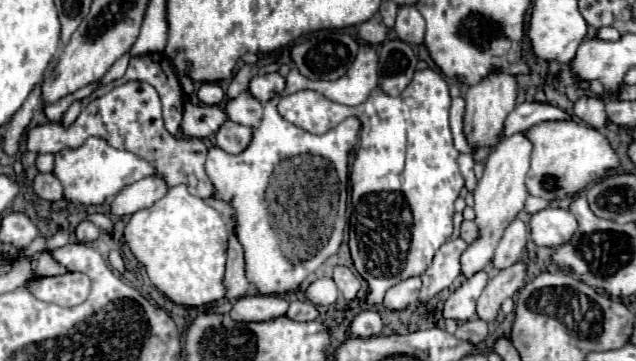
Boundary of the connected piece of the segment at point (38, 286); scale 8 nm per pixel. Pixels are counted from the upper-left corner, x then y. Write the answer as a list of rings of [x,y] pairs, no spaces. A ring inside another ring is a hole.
[[[68,272],[64,276],[44,276],[28,282],[32,294],[44,302],[58,306],[78,306],[90,294],[90,278],[82,272]]]

